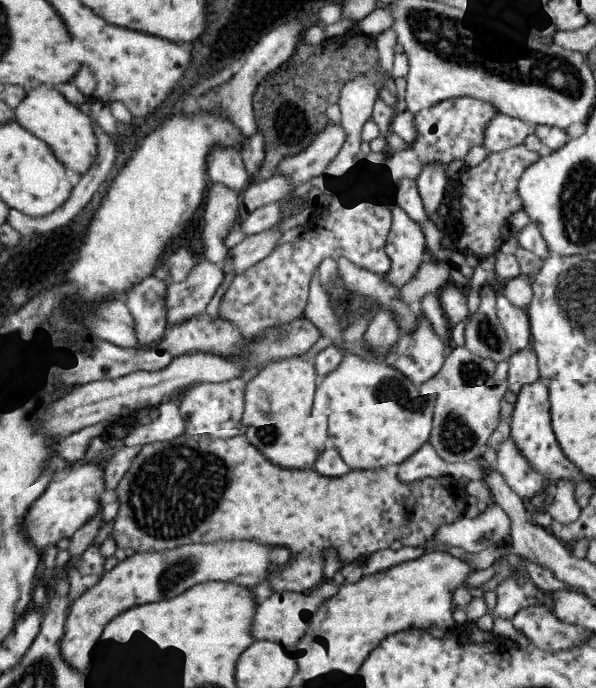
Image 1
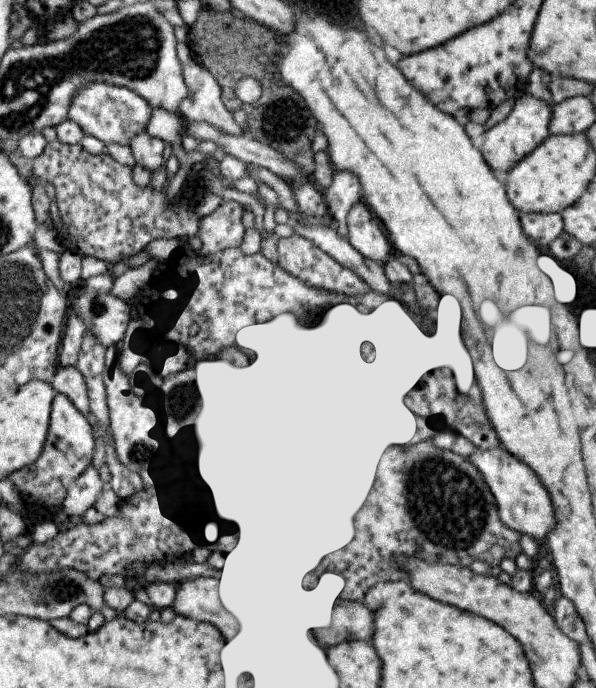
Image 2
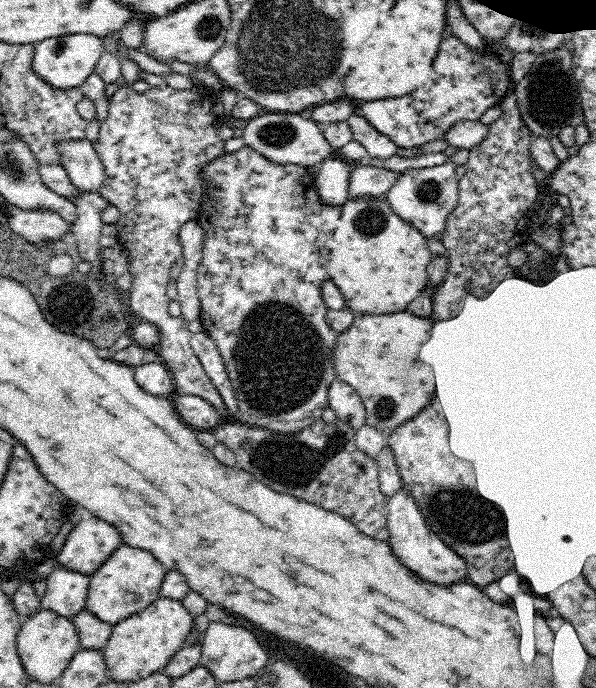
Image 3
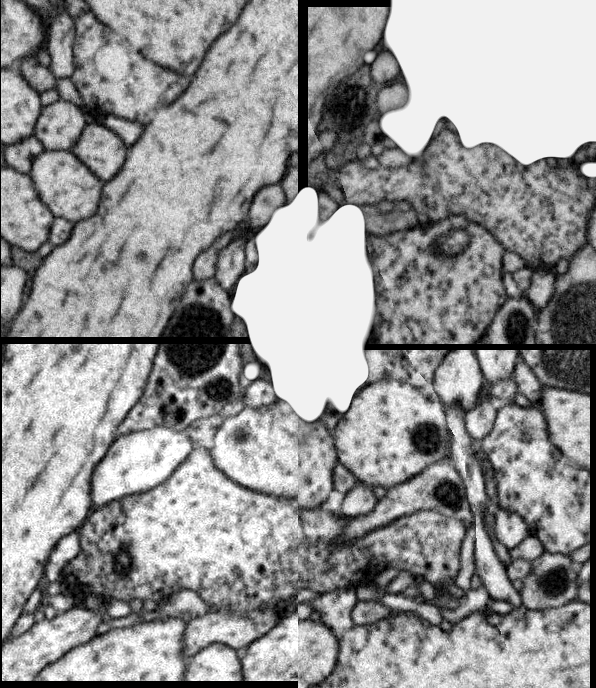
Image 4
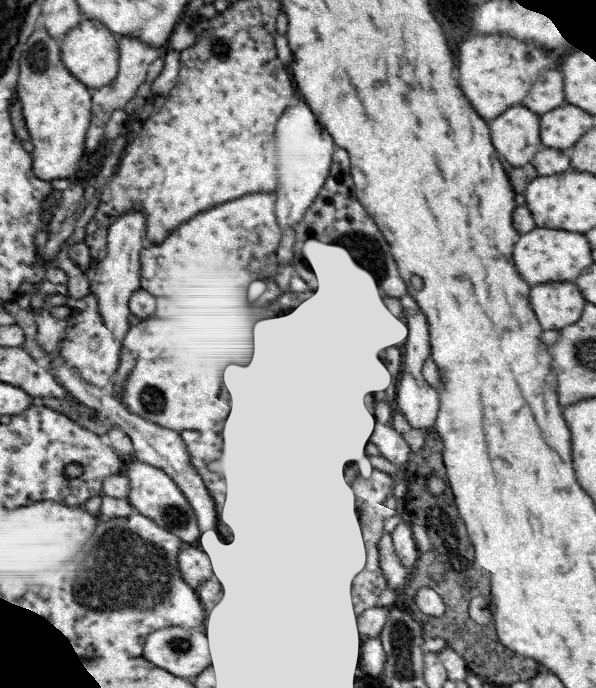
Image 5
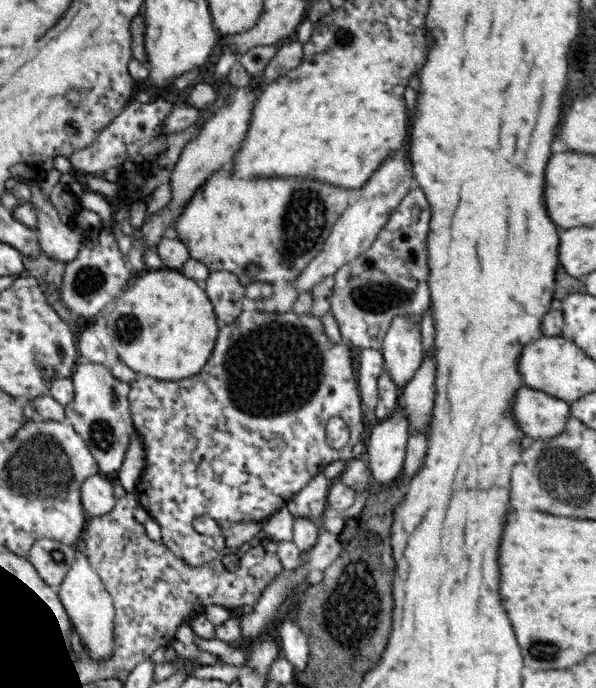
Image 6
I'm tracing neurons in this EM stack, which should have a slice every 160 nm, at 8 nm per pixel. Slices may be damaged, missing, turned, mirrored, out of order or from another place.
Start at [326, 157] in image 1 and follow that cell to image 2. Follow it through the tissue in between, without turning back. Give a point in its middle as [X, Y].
[204, 104]

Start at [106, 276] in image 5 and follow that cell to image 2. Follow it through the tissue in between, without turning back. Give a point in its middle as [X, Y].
[141, 443]

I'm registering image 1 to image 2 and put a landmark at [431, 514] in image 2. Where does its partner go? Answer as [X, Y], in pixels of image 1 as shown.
[173, 512]

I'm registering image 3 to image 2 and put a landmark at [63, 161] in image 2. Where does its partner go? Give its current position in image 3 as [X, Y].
[123, 104]

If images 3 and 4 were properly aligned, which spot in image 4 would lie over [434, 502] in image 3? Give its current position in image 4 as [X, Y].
[150, 487]

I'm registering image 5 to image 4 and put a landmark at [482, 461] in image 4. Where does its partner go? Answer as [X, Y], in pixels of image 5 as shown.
[91, 427]

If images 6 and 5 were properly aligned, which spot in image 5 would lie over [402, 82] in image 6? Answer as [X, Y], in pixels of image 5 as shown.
[281, 57]

